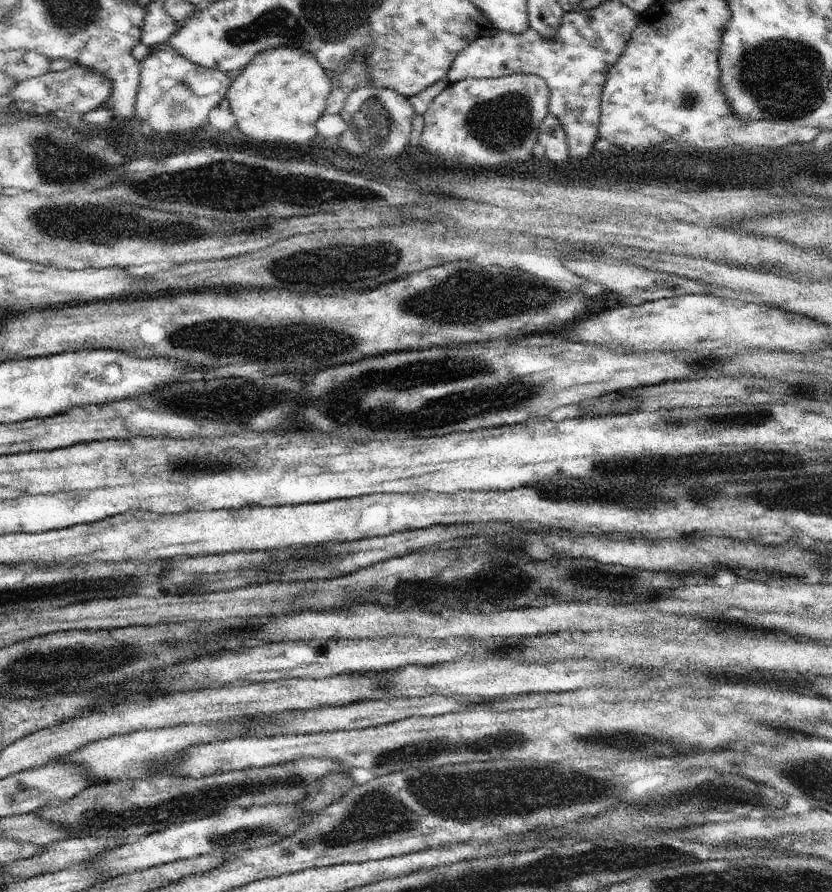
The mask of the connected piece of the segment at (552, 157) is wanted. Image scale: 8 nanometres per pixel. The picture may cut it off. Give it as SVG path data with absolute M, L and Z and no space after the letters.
M548 113L539 126L539 143L544 147L544 156L552 163L562 164L569 158L567 136L561 120Z

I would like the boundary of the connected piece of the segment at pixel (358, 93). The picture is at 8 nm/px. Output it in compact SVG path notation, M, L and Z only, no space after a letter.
M368 86L354 89L348 95L340 114L348 122L346 130L338 137L340 144L344 144L342 148L358 156L368 154L368 156L378 156L378 160L386 160L388 156L400 154L406 144L409 144L409 134L416 112L408 97L392 89Z

